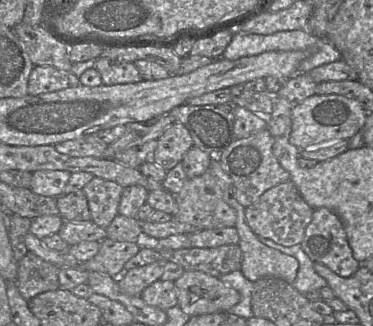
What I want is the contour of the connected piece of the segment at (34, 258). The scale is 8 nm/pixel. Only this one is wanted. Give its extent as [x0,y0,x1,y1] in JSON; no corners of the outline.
[16,253,60,301]

